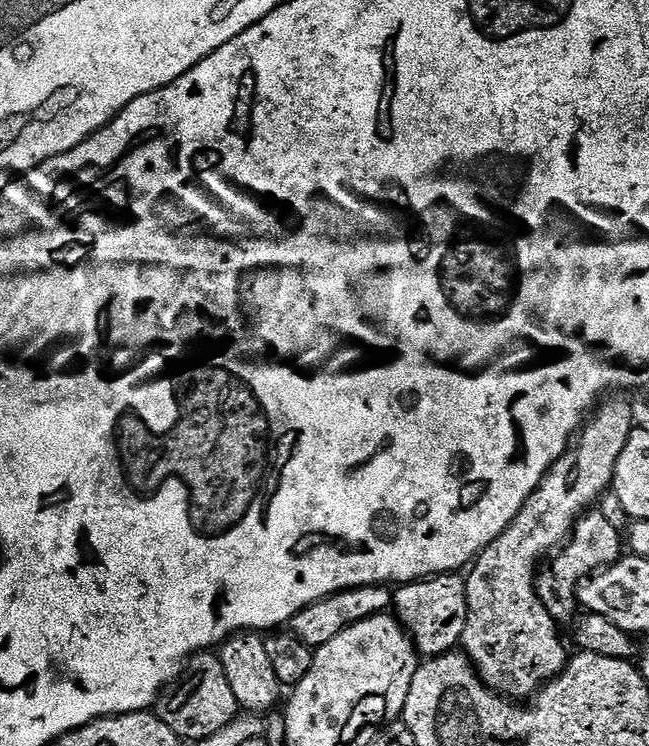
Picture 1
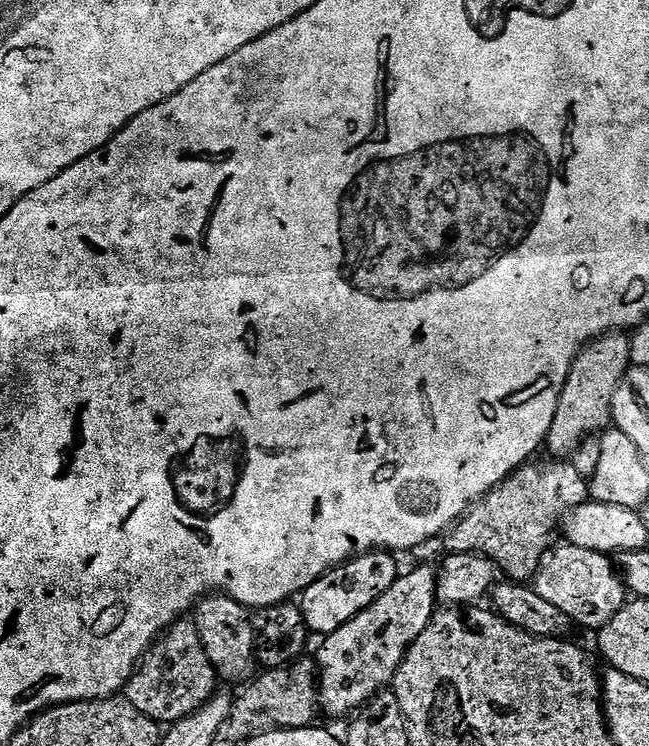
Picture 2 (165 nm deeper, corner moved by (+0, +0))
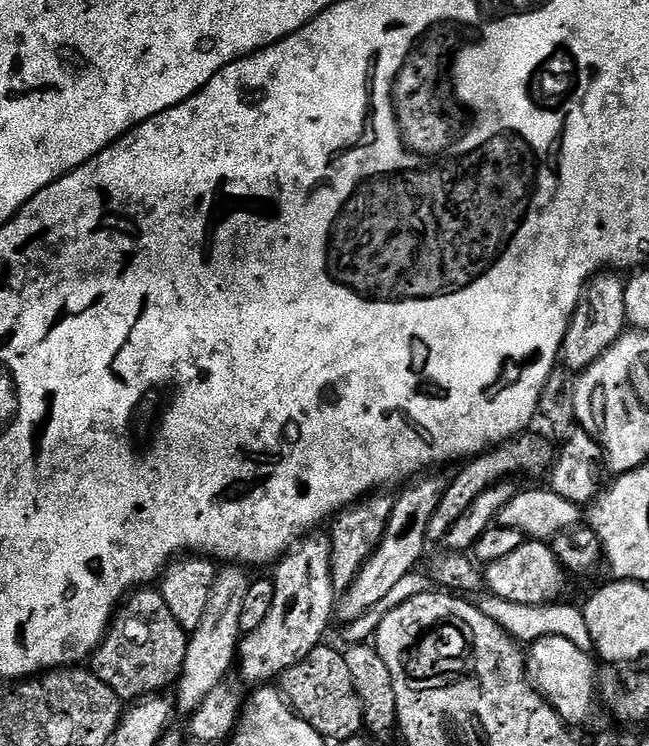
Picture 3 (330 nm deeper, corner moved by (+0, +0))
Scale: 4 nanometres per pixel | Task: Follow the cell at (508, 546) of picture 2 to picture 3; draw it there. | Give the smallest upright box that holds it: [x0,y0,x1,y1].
[428,434,554,541]

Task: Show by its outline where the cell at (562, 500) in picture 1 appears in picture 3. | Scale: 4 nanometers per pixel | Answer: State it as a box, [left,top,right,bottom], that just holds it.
[562,274,628,374]

